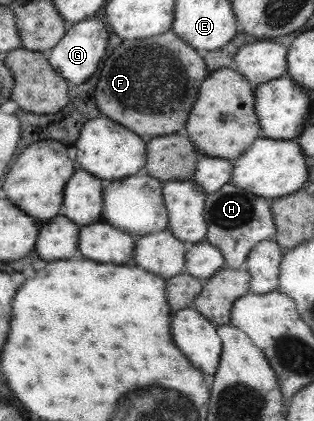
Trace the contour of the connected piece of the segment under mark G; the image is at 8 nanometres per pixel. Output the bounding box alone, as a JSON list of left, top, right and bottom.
[48,17,110,85]

